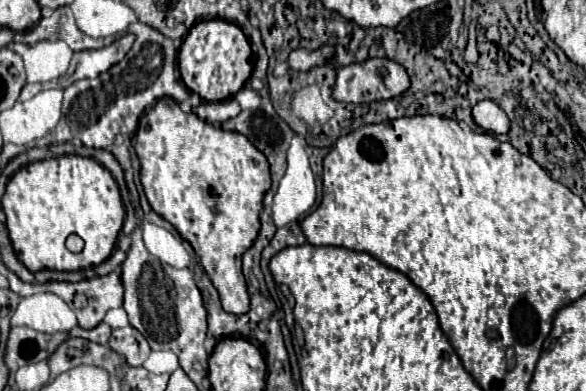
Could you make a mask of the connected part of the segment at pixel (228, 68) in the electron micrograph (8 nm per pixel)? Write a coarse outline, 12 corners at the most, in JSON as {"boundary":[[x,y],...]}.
{"boundary":[[195,24],[181,50],[187,90],[233,98],[253,72],[239,26]]}

